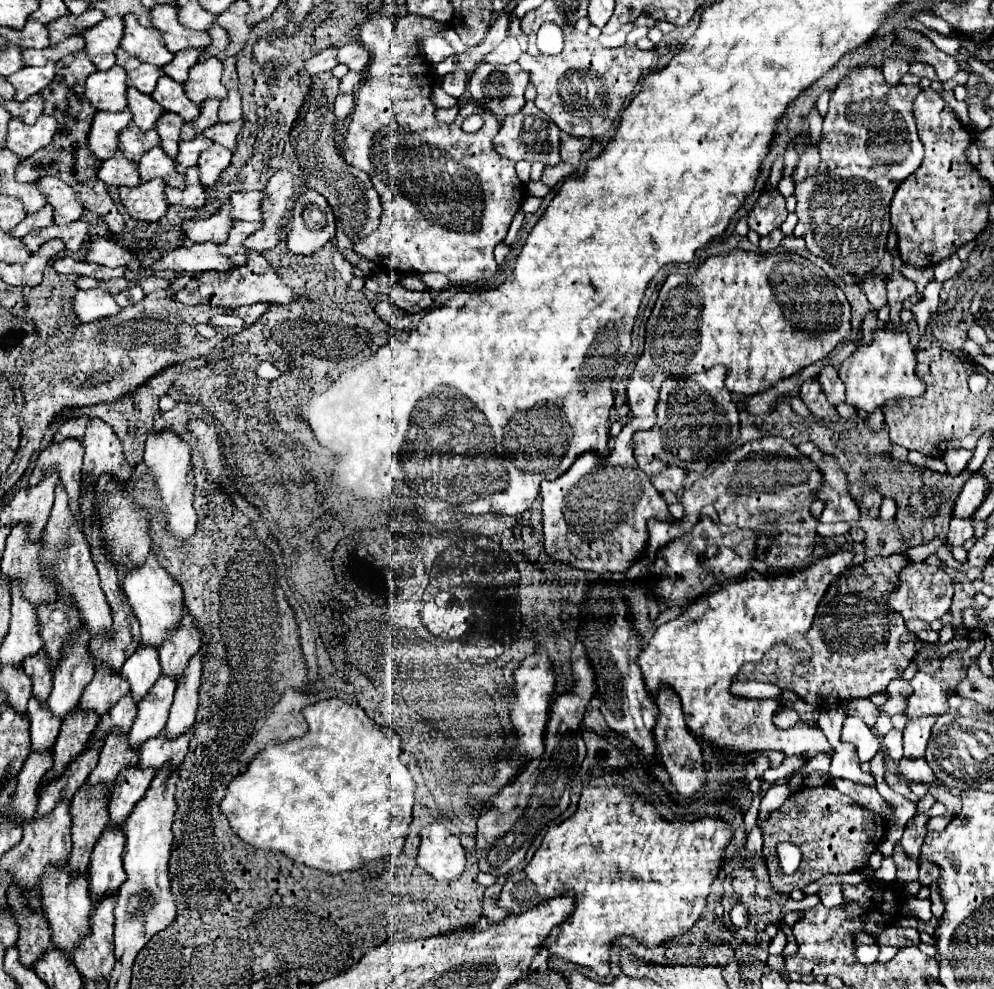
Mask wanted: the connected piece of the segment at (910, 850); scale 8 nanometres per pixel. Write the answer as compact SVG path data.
M916 816L916 818L908 820L908 824L904 828L904 836L900 840L906 856L912 858L912 860L916 860L916 862L920 860L920 848L924 844L926 824L928 824L928 816Z

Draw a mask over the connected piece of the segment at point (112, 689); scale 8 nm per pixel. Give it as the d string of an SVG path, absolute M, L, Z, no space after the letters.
M96 672L80 698L80 710L94 712L102 718L126 694L128 684L124 684L118 674L112 676L112 672Z

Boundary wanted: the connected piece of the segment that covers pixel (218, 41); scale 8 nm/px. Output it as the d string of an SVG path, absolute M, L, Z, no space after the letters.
M214 24L210 30L208 30L208 34L212 36L212 44L204 50L204 56L206 58L210 58L210 56L220 56L222 52L226 52L226 48L228 48L228 32L224 30L224 28L220 28L218 24Z

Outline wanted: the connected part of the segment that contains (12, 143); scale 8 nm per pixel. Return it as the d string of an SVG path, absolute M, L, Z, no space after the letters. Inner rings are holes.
M40 116L40 120L34 126L28 126L22 120L12 118L8 124L6 148L10 148L20 158L28 158L36 150L52 142L56 128L58 128L58 122L54 116Z

